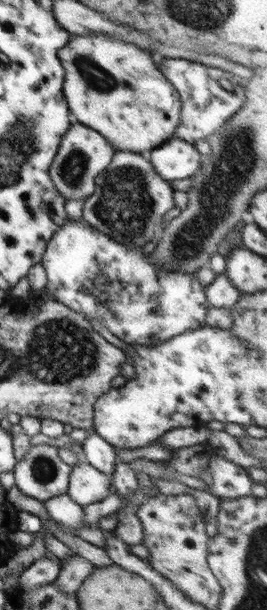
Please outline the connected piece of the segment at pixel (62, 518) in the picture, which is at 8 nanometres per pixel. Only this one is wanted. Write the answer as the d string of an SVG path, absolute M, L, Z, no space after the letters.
M67 493L57 495L44 502L51 520L65 526L69 531L76 531L82 527L85 520L83 507L79 506Z

